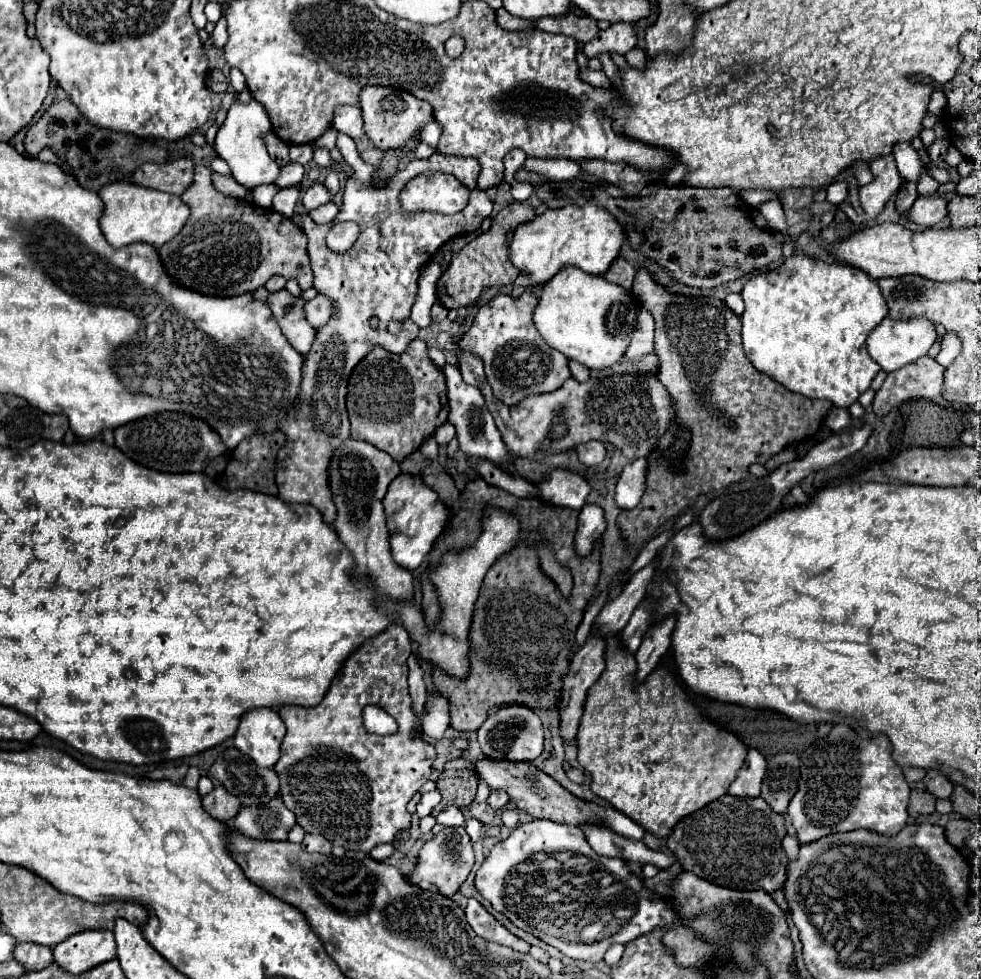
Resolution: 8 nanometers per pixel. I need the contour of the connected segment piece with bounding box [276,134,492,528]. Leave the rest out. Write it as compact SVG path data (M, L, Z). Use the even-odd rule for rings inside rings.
M338 134L336 148L354 168L352 178L346 182L342 208L336 220L354 220L360 226L360 238L346 254L332 252L326 246L326 234L334 222L320 226L310 220L306 212L300 212L304 220L304 232L308 236L310 264L314 264L314 286L320 294L332 298L334 314L322 330L316 330L316 340L306 354L306 362L302 366L302 394L298 394L296 410L292 410L290 418L282 422L282 432L286 434L288 444L278 454L276 470L280 498L288 504L300 502L316 506L330 528L334 528L336 504L330 488L328 468L332 454L342 446L342 442L350 438L350 422L344 404L350 370L374 346L384 346L396 354L408 348L420 330L408 322L408 316L418 294L418 278L424 266L432 262L434 252L440 246L458 234L476 232L482 220L492 212L492 202L486 192L474 190L478 178L478 162L474 162L474 158L450 158L444 154L432 154L430 158L408 162L404 170L398 170L384 184L378 184L374 174L376 166L366 164L360 158L352 138ZM422 172L444 172L456 176L466 188L472 190L466 208L454 216L442 216L434 212L404 216L398 210L398 192L402 190L404 182ZM372 316L378 316L380 320L380 328L376 330L370 328ZM390 320L404 320L404 332L388 334L386 324Z

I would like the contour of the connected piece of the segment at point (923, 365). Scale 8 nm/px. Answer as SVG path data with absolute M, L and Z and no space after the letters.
M930 356L912 362L910 366L904 366L902 370L894 370L888 374L888 378L884 380L882 388L876 392L874 402L872 402L872 410L876 416L886 416L890 410L898 408L900 404L904 404L906 400L914 400L914 398L926 398L926 400L934 400L936 396L942 394L942 386L944 386L944 368Z

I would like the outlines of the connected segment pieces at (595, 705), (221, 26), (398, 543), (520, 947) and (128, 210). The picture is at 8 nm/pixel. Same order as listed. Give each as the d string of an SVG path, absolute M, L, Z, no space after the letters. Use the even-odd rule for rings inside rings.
M620 636L606 638L606 670L588 690L584 714L578 726L578 764L592 776L592 792L606 798L616 810L640 824L644 830L666 838L672 826L694 810L724 796L742 768L748 746L724 726L712 722L688 698L684 686L676 678L672 666L664 664L648 674L642 682L636 680L636 658L622 644Z
M222 12L220 20L218 20L216 28L214 28L214 34L212 34L212 38L214 38L214 46L216 46L216 48L222 48L222 46L226 44L226 40L228 40L228 32L226 32L226 18L224 18L224 12Z
M400 474L388 488L388 494L384 498L384 512L390 532L392 560L406 570L416 570L428 556L434 538L438 538L438 534L442 532L442 526L446 526L446 506L440 502L434 490L422 484L418 476Z
M468 898L468 906L466 906L466 918L468 918L468 924L474 928L474 932L490 942L496 942L496 944L502 944L502 946L510 946L518 952L530 952L530 944L516 938L512 932L508 932L488 910L484 910L484 906L474 900L474 898Z
M128 180L112 182L110 186L104 186L98 192L98 196L104 202L104 214L100 218L100 226L106 240L114 248L120 248L132 242L146 242L158 248L166 244L170 238L174 238L190 218L190 208L182 202L180 196L160 192L154 188L144 188Z

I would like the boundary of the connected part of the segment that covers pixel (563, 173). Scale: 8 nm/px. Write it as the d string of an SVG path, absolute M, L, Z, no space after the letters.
M542 160L540 174L548 180L574 180L582 174L582 166L574 160Z

